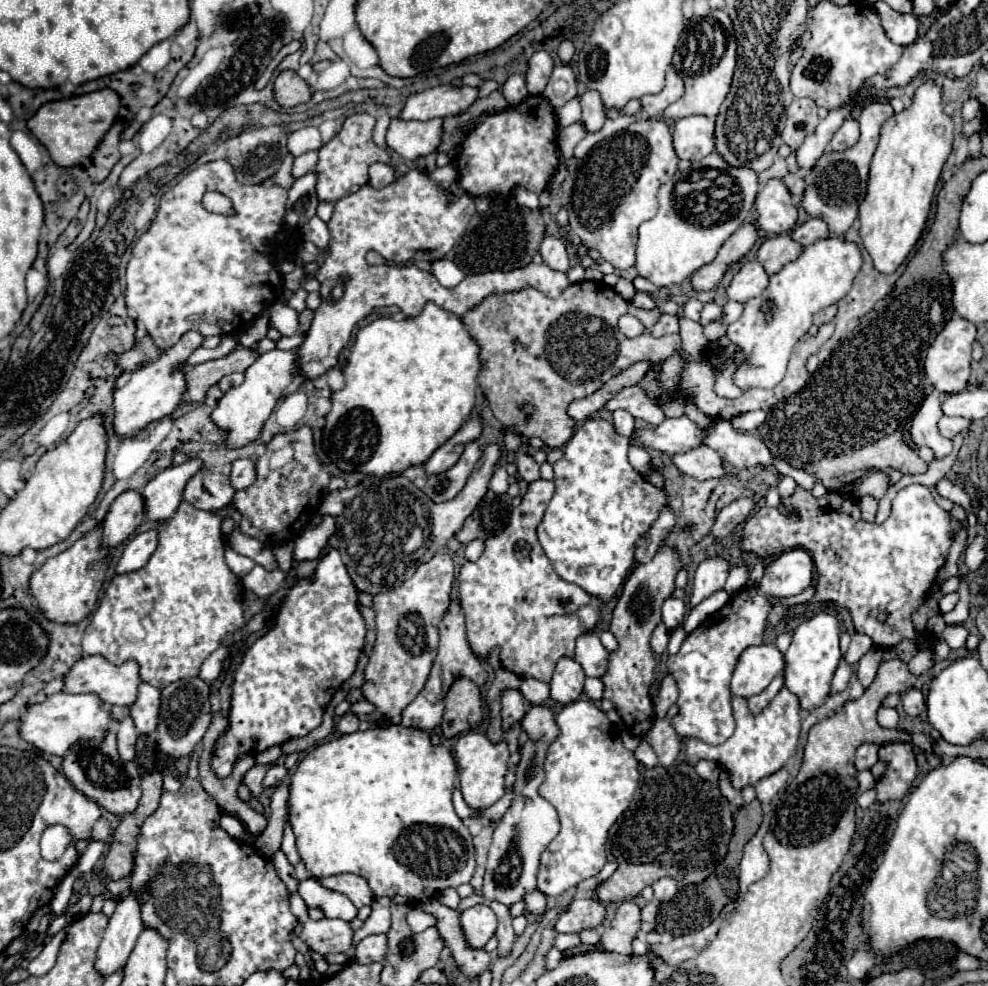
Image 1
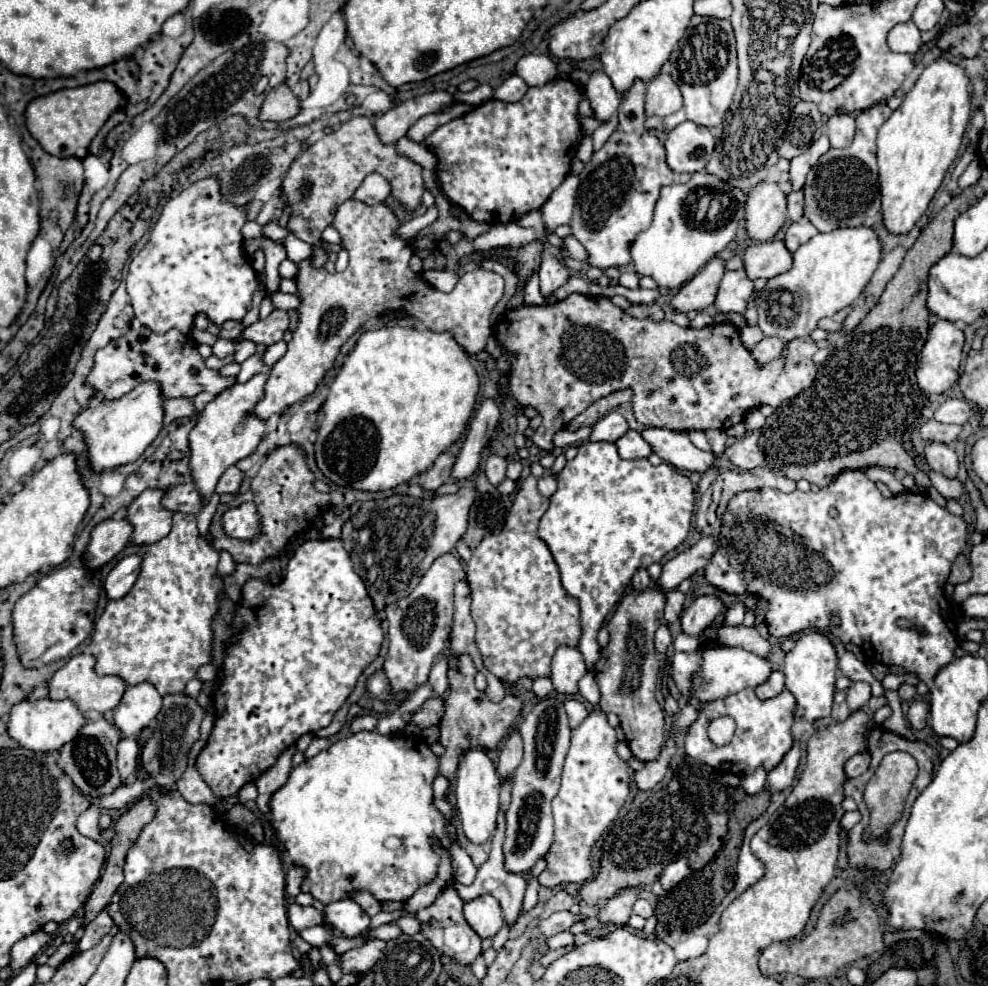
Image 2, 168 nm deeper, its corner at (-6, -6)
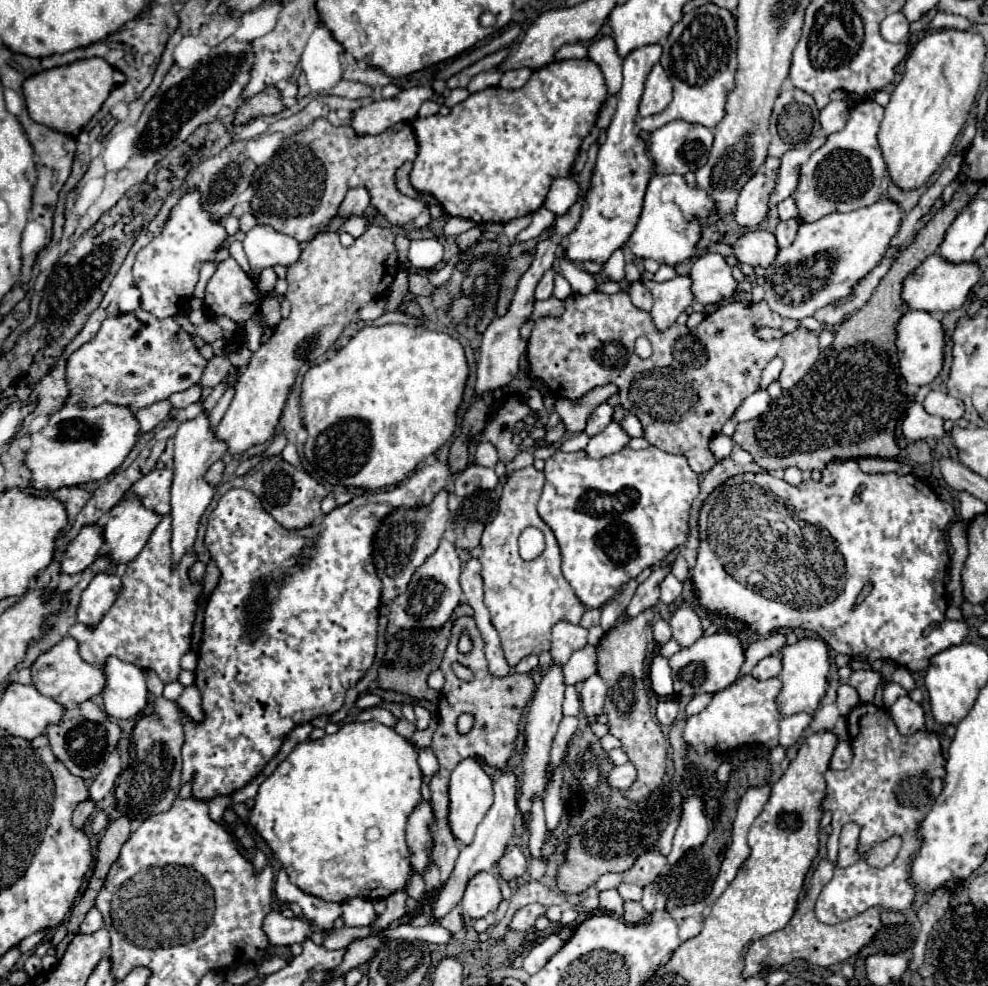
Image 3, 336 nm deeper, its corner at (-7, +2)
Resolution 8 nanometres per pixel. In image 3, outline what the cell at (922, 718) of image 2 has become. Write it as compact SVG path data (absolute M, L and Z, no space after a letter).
M909 696L897 698L897 702L889 706L889 714L901 734L915 734L925 724L923 708L917 702L913 702Z

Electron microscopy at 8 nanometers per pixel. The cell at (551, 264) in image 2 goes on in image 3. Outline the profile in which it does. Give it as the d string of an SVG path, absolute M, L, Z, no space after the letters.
M549 270L549 274L545 274L539 280L539 284L535 288L535 300L547 300L547 298L551 298L551 294L553 294L553 276L555 276L555 270Z

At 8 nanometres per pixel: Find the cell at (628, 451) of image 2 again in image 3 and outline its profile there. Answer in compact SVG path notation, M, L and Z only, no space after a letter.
M611 422L603 432L589 438L585 446L585 454L589 458L603 458L621 450L623 446L627 446L627 442L629 442L629 436L625 434L625 430L621 430L617 422Z

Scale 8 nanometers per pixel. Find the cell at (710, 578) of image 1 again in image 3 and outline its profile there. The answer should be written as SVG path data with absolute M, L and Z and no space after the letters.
M679 608L671 616L669 626L671 626L671 632L673 632L673 640L681 648L689 648L703 634L703 630L701 630L701 618L691 608Z

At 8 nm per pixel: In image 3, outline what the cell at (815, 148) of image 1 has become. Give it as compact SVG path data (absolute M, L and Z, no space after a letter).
M817 136L813 138L807 146L803 148L793 148L787 154L783 154L781 158L781 166L779 166L779 176L777 176L777 186L771 192L769 198L769 208L777 206L781 200L789 198L793 194L793 190L797 188L797 180L799 180L799 168L803 162L809 160L809 156L825 142L825 136Z

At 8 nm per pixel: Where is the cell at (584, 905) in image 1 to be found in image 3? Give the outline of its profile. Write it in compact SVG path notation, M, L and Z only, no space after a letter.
M527 904L523 906L521 910L515 912L511 924L509 924L509 930L519 930L519 932L525 932L529 928L535 926L535 918L545 914L545 906L541 904Z

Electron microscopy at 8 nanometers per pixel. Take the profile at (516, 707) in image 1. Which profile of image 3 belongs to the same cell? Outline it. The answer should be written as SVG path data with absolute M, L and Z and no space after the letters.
M509 770L501 772L501 776L495 778L493 788L495 788L495 802L491 806L491 810L485 814L483 822L477 826L473 842L469 846L461 848L455 870L453 870L451 878L445 882L445 886L441 888L441 894L439 894L439 898L437 898L435 906L433 906L433 918L435 918L433 924L437 924L445 914L449 914L453 908L459 906L459 902L463 898L463 892L465 892L465 882L469 882L469 878L473 878L473 874L477 874L477 870L495 872L497 862L503 856L503 852L505 852L505 848L507 848L507 844L509 844L509 840L513 836L515 818L519 814L517 804L515 804L515 776Z

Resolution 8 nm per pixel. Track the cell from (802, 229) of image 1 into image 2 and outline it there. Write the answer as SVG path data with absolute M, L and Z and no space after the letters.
M802 220L802 222L794 222L788 226L786 230L786 236L784 236L784 244L790 252L796 252L802 244L806 244L810 238L814 238L818 234L818 230L808 222L808 220Z

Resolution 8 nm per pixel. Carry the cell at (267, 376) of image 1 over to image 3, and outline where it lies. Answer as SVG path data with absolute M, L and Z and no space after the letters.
M201 412L197 418L187 420L183 424L179 424L179 430L175 434L175 458L173 458L173 486L171 486L171 560L173 566L177 566L181 562L181 558L193 548L193 542L197 538L197 526L199 526L199 518L205 514L211 498L213 498L213 488L205 482L203 474L205 470L221 460L225 456L225 442L217 442L217 438L213 438L213 430L209 428L209 420L207 420L207 412Z

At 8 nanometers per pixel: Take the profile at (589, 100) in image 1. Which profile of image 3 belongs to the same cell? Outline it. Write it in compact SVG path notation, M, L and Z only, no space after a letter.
M601 36L593 40L587 48L589 58L599 64L603 76L605 76L605 86L609 94L617 94L621 90L621 62L623 58L617 52L615 40L611 36Z

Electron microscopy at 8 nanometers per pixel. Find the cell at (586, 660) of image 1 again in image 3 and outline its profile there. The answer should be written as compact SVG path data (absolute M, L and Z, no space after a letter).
M649 446L645 450L631 450L631 448L623 448L615 454L609 454L605 458L599 458L599 460L593 460L589 458L583 450L579 452L561 452L557 450L547 462L545 462L545 486L543 486L543 492L541 492L541 498L539 498L539 516L551 526L557 542L559 542L559 548L561 548L561 556L563 556L563 576L565 580L571 584L571 588L575 590L577 598L583 602L583 606L589 606L589 608L601 608L607 600L611 600L611 596L615 596L623 584L627 584L631 578L637 578L645 568L651 568L655 564L659 564L667 554L671 554L677 546L685 544L687 540L687 532L689 532L689 524L687 524L687 518L689 518L689 508L691 508L691 502L697 498L699 494L699 476L689 468L687 464L687 458L685 456L679 456L679 454L669 454L669 452L663 452L655 446Z

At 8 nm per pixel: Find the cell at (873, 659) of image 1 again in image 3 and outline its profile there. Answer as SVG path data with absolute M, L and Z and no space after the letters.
M841 684L839 690L837 690L837 708L839 708L839 714L845 718L857 704L859 704L857 690L853 686L849 686L849 684Z

